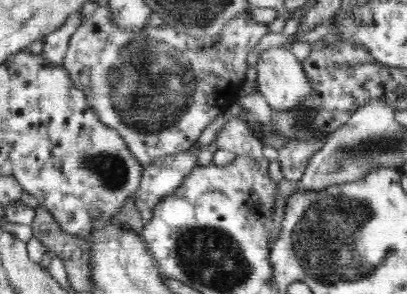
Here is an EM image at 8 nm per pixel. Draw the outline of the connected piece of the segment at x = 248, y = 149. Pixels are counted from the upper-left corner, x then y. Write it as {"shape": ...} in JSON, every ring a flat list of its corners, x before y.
{"shape":[[239,116,230,117,224,128,218,132,215,142,218,150,234,152,238,156,264,162,264,142,254,136,252,128]]}

